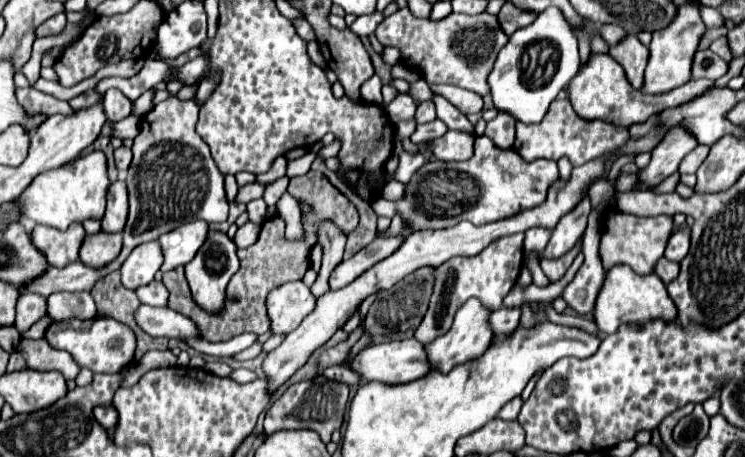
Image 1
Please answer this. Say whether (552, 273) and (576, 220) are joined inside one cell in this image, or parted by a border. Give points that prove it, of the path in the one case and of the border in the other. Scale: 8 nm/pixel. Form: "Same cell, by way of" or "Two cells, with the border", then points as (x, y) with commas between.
Two cells, with the border (541, 257), (547, 259), (559, 258), (560, 256), (566, 254), (568, 250), (571, 250), (578, 243), (578, 240), (581, 237), (583, 237)

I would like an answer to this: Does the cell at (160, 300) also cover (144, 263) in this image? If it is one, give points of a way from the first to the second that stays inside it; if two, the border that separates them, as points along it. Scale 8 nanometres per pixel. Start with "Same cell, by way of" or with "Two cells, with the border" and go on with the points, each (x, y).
Two cells, with the border (135, 291), (138, 288), (141, 288), (142, 286), (146, 286), (146, 284), (151, 284), (152, 280), (155, 280), (158, 277)

